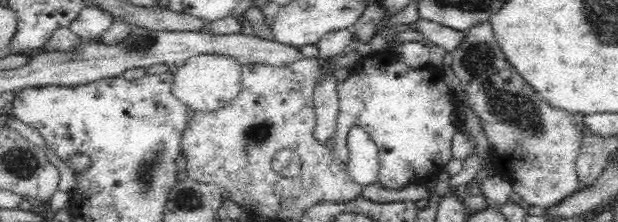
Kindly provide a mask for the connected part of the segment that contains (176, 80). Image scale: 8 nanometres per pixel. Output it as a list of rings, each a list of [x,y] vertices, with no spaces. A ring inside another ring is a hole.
[[[198,54],[186,60],[173,75],[173,96],[194,112],[215,112],[238,95],[241,88],[240,62],[220,54]]]

